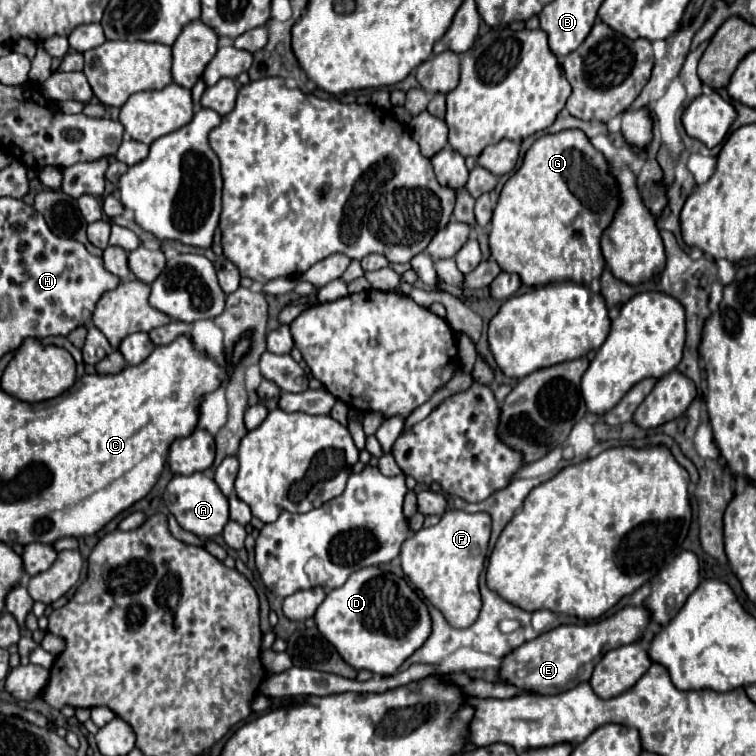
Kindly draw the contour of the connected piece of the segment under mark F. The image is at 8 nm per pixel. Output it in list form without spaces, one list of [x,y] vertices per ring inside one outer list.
[[[459,509],[445,511],[435,527],[419,529],[403,543],[401,567],[409,581],[419,589],[455,627],[473,625],[481,613],[479,575],[485,567],[491,535],[489,513],[465,513]]]

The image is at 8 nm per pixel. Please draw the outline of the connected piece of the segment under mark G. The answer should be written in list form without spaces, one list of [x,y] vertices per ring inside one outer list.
[[[565,129],[555,135],[539,137],[523,157],[521,167],[503,185],[491,219],[489,249],[499,267],[517,273],[523,285],[545,285],[551,281],[575,281],[589,285],[605,267],[599,239],[619,207],[617,185],[609,175],[607,159],[597,151],[583,131]]]

